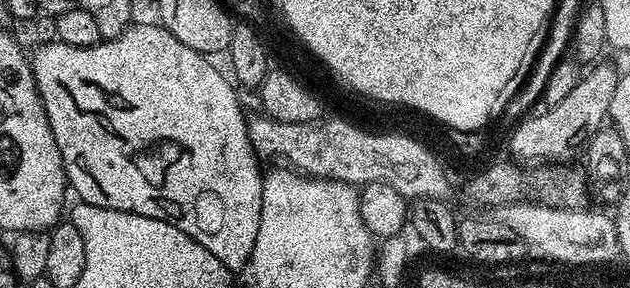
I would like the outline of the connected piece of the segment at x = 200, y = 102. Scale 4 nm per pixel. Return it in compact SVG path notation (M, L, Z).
M143 22L140 26L132 24L125 32L121 32L121 36L105 38L85 48L77 48L73 44L65 44L58 40L34 47L35 55L32 53L29 58L31 71L37 84L37 92L43 101L49 128L53 128L53 140L57 140L57 148L61 152L68 187L77 190L81 202L149 216L153 220L165 220L181 228L185 236L197 240L197 244L209 248L209 252L213 252L213 256L217 256L217 260L221 260L221 264L225 264L228 270L238 272L242 266L244 269L250 263L253 244L257 244L257 228L261 228L261 196L265 177L264 171L259 171L261 159L249 140L248 115L243 114L243 106L235 95L236 87L232 79L226 73L223 75L211 63L214 61L208 55L198 54L193 48L189 48L189 44L181 44L181 40L177 40L177 36L170 34L163 25L152 22Z

